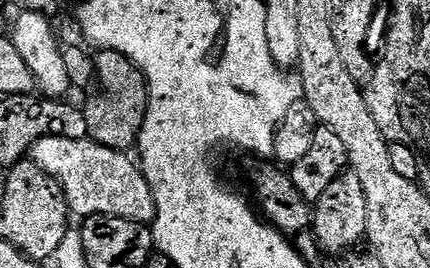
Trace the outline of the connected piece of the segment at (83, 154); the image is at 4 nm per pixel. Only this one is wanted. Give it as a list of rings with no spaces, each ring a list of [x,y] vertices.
[[[46,137],[32,146],[30,159],[35,166],[41,167],[51,179],[56,180],[64,190],[69,212],[73,216],[87,217],[89,215],[113,215],[126,217],[135,223],[151,225],[156,220],[156,206],[150,185],[143,171],[135,162],[128,160],[123,151],[106,149],[106,145],[98,145],[91,139],[67,139],[66,137]]]

